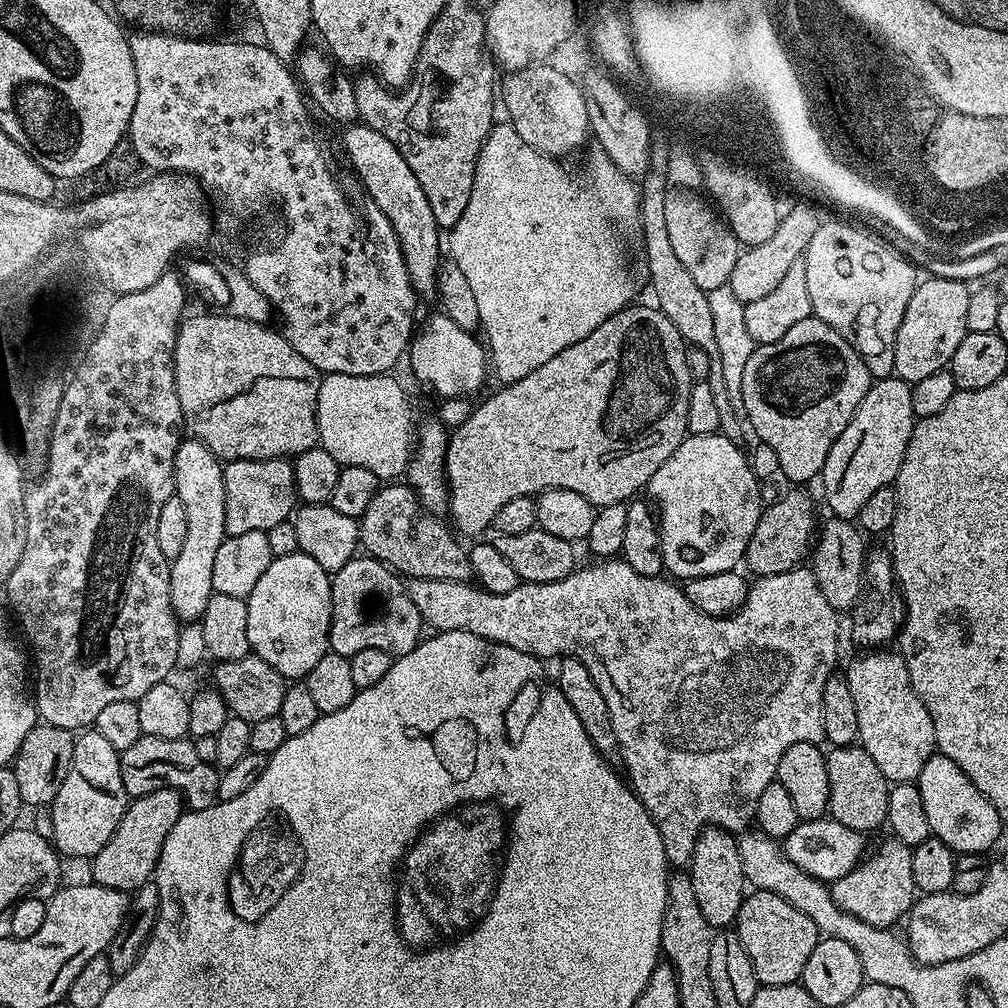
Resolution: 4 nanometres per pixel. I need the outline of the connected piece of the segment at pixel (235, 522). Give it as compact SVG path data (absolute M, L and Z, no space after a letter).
M287 459L230 460L223 465L223 469L226 490L224 531L227 535L250 534L250 530L267 533L270 526L278 526L278 522L293 515L298 497L292 464Z

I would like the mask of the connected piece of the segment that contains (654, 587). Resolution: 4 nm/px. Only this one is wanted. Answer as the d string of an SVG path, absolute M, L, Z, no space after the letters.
M608 558L603 562L592 562L589 568L577 567L566 578L558 582L542 582L541 584L525 584L521 582L510 594L494 594L475 583L439 581L436 578L409 579L406 591L418 606L418 614L425 625L428 624L436 632L453 632L462 630L470 634L478 634L478 638L491 640L494 644L505 644L514 650L522 650L537 658L544 656L575 656L590 670L590 678L594 678L594 686L602 690L602 699L606 702L606 710L610 710L610 726L614 730L614 738L620 747L620 759L623 771L628 771L627 779L636 793L642 806L650 814L650 818L658 826L664 839L664 849L669 865L688 866L692 862L692 851L696 838L703 828L715 826L724 828L733 834L740 834L749 827L755 817L758 798L762 798L762 790L776 780L778 762L792 744L810 742L820 744L824 740L822 730L822 686L828 681L833 671L832 663L836 660L836 616L837 609L826 602L822 590L818 586L816 576L808 566L797 566L773 576L761 576L751 581L748 589L748 600L731 616L711 616L694 607L686 598L683 587L675 588L673 581L660 576L638 574L622 558Z

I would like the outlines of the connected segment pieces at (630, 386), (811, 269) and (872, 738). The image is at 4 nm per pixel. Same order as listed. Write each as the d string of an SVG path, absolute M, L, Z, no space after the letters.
M626 307L618 314L606 318L606 322L602 322L598 330L590 330L590 334L582 338L582 342L574 342L574 346L566 346L562 354L554 354L550 362L538 366L538 370L530 370L526 378L518 378L518 382L497 387L497 392L493 396L486 397L481 404L477 403L466 418L466 422L462 422L459 428L455 429L454 434L449 435L448 449L444 459L444 472L448 476L448 512L453 522L456 523L455 531L461 537L476 536L484 531L487 533L494 514L502 506L506 506L510 498L535 497L548 488L574 490L582 494L582 498L596 505L597 509L631 501L639 493L636 492L639 488L640 491L647 489L654 470L658 470L658 466L662 466L662 462L666 462L666 458L670 458L670 454L678 450L678 446L688 435L686 409L690 406L690 390L694 383L690 374L690 366L686 366L688 348L677 326L674 326L674 322L658 307L636 307Z
M828 222L821 223L818 234L814 234L814 238L810 238L810 246L805 250L802 259L806 266L806 286L810 289L812 315L830 325L858 353L862 358L862 362L866 362L868 372L873 378L893 375L896 370L894 366L894 346L898 338L898 326L902 326L902 314L906 314L906 305L910 303L910 294L914 294L918 283L918 275L916 276L916 271L918 271L917 265L904 255L899 254L889 243L881 239L879 235L871 236L870 233L863 232L862 229L855 228L852 224L828 224Z
M868 650L846 669L848 689L858 710L858 744L874 758L878 770L892 784L919 781L922 766L937 751L934 722L914 686L899 651Z

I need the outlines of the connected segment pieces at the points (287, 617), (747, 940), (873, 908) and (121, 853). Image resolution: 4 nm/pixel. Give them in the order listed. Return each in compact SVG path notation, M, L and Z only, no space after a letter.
M302 551L273 558L270 566L266 566L266 574L258 578L258 586L246 597L248 601L248 617L246 630L250 638L250 649L258 657L265 660L278 674L285 678L305 678L314 666L321 661L330 649L328 635L332 625L332 581L330 573L322 570L314 558Z
M759 890L745 895L734 931L754 966L757 981L766 988L797 983L804 975L810 954L814 954L814 946L822 938L822 933L802 910L794 910L794 906L790 906L786 898L778 898L778 894Z
M888 838L880 848L877 856L869 855L860 861L850 874L831 881L830 887L834 902L846 914L854 918L862 918L874 928L891 929L905 919L918 899L918 889L914 882L914 866L912 865L912 848L901 840Z
M173 788L154 790L145 796L135 797L122 814L122 822L118 822L110 842L106 842L106 846L102 846L102 850L98 850L98 854L91 857L91 879L125 894L131 894L149 883L156 871L156 863L160 860L166 834L170 834L174 822L178 822L185 808L180 793Z

